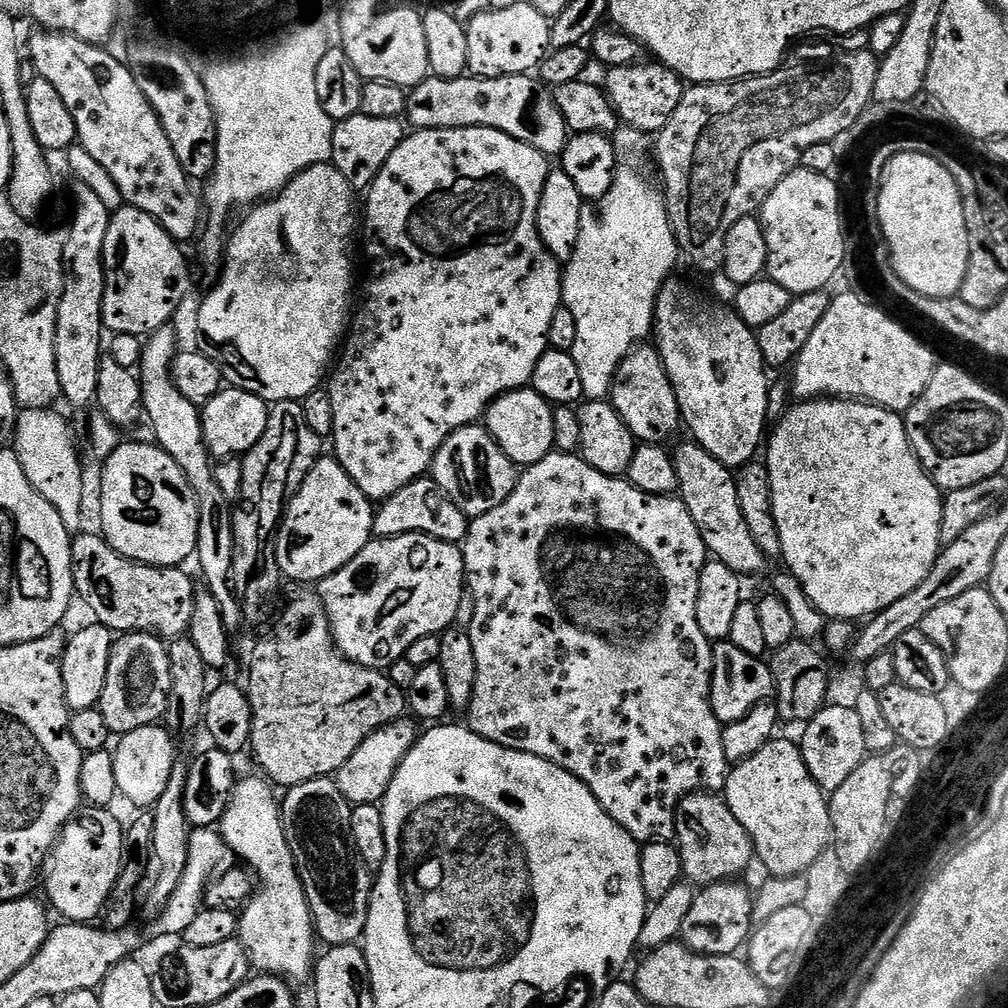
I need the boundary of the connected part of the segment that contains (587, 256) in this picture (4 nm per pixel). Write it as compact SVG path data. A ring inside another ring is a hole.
M621 163L610 190L582 214L576 249L562 272L562 304L570 310L570 314L574 314L574 322L578 322L578 342L574 342L571 353L582 373L582 390L588 400L608 400L620 363L631 354L633 348L647 341L644 340L647 336L653 335L656 300L665 282L675 273L672 271L676 268L676 259L681 259L681 256L665 193L661 189L659 192L648 181L642 169Z

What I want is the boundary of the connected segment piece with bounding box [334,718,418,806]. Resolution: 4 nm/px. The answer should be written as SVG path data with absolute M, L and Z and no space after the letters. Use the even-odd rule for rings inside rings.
M401 718L385 728L380 728L374 734L366 737L362 746L334 774L336 784L349 804L380 804L388 792L394 774L406 758L406 754L415 746L418 739L417 721L412 718Z

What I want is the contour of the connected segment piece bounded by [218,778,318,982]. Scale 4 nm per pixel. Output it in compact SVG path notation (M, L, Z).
M241 779L237 783L218 831L233 853L239 859L241 856L245 860L241 861L258 877L259 890L252 893L252 899L239 913L238 938L261 973L295 982L313 975L318 937L312 922L312 908L296 868L296 854L282 815L281 801L272 793L273 785L267 779L259 779Z

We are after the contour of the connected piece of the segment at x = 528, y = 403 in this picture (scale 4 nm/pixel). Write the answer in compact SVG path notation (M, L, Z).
M530 386L507 392L488 405L486 427L498 446L517 466L527 466L549 456L556 447L554 442L554 408Z

